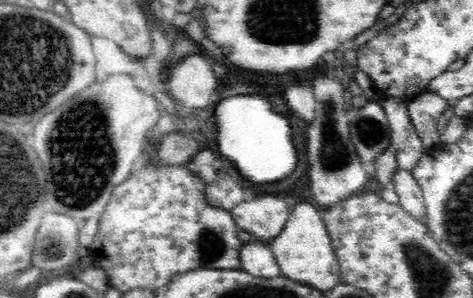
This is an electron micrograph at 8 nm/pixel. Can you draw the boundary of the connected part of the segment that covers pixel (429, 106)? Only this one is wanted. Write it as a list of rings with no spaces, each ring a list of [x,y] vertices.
[[[426,91],[423,94],[412,96],[406,103],[410,119],[421,137],[425,150],[442,142],[443,133],[437,130],[437,124],[447,108],[448,100]]]

